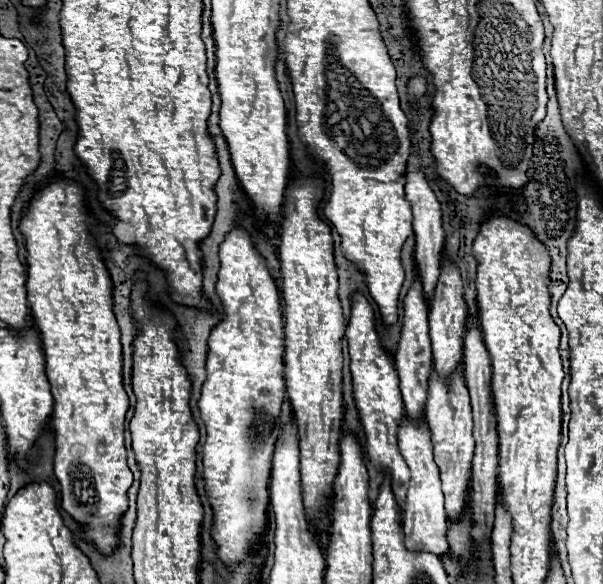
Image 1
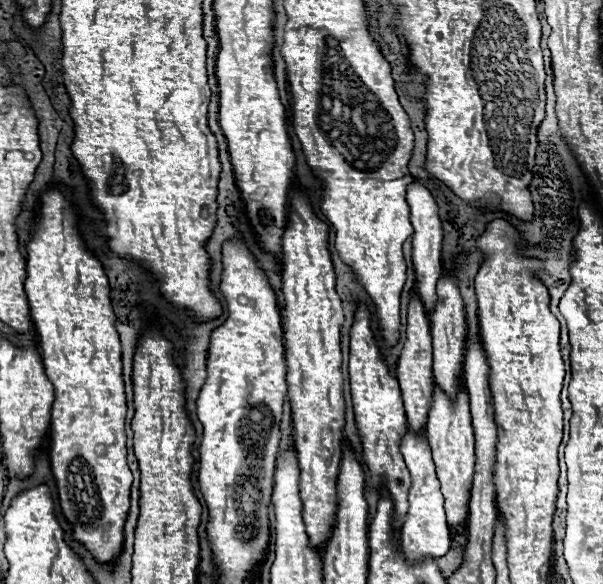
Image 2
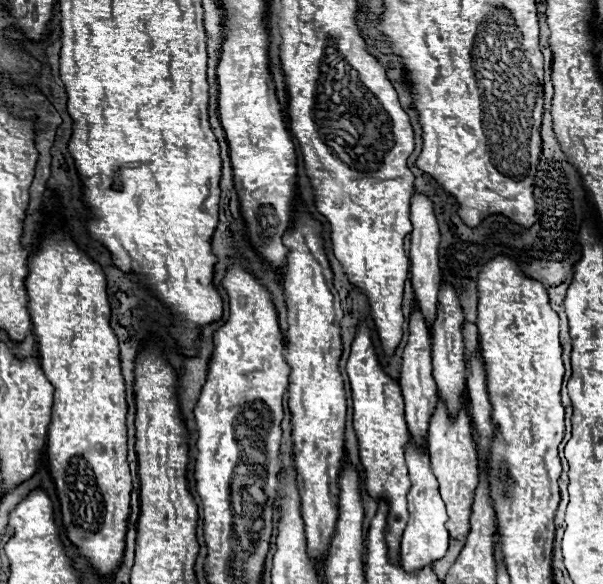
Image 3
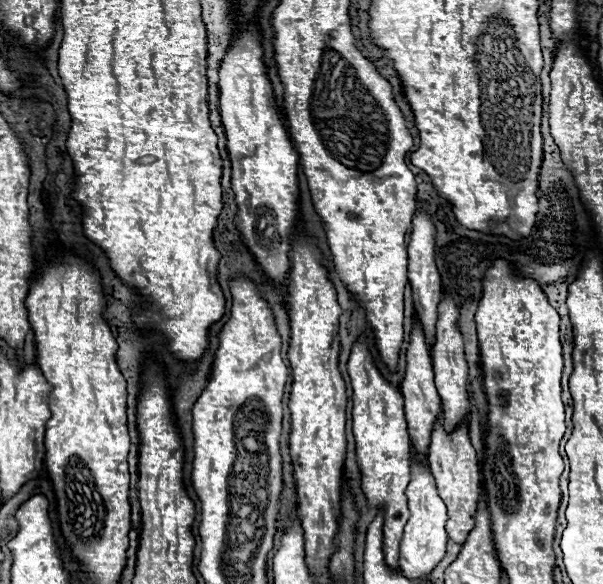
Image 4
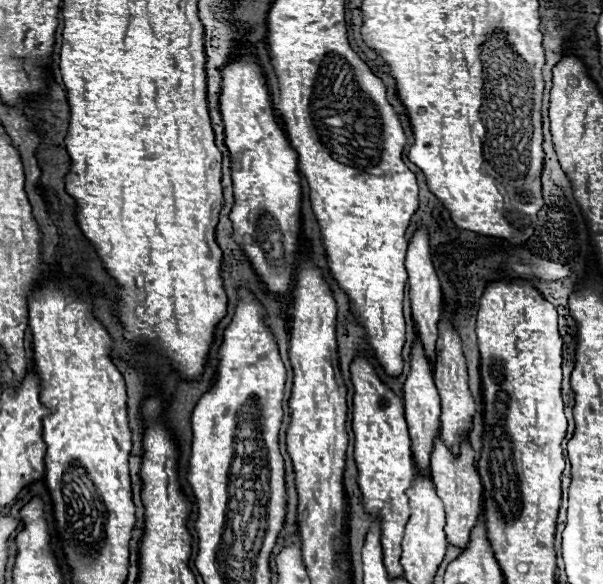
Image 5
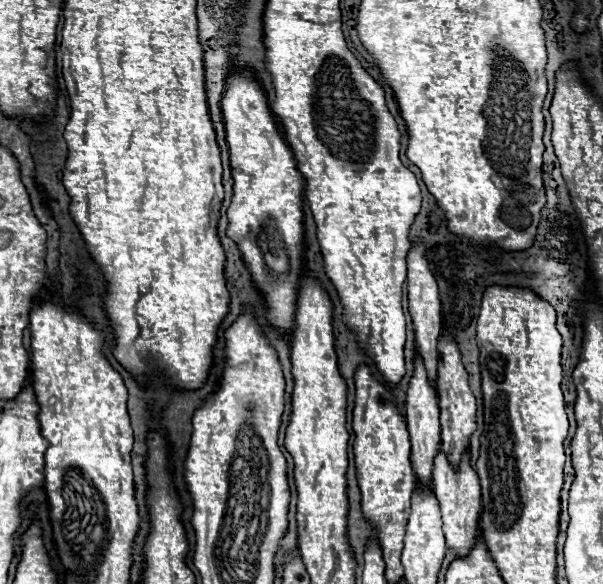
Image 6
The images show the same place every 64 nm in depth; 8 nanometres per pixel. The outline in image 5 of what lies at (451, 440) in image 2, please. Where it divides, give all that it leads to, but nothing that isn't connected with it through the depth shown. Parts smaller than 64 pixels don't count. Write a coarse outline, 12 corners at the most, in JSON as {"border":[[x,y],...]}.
{"border":[[436,438],[430,478],[446,510],[444,532],[464,550],[482,484],[474,450],[460,456]]}

